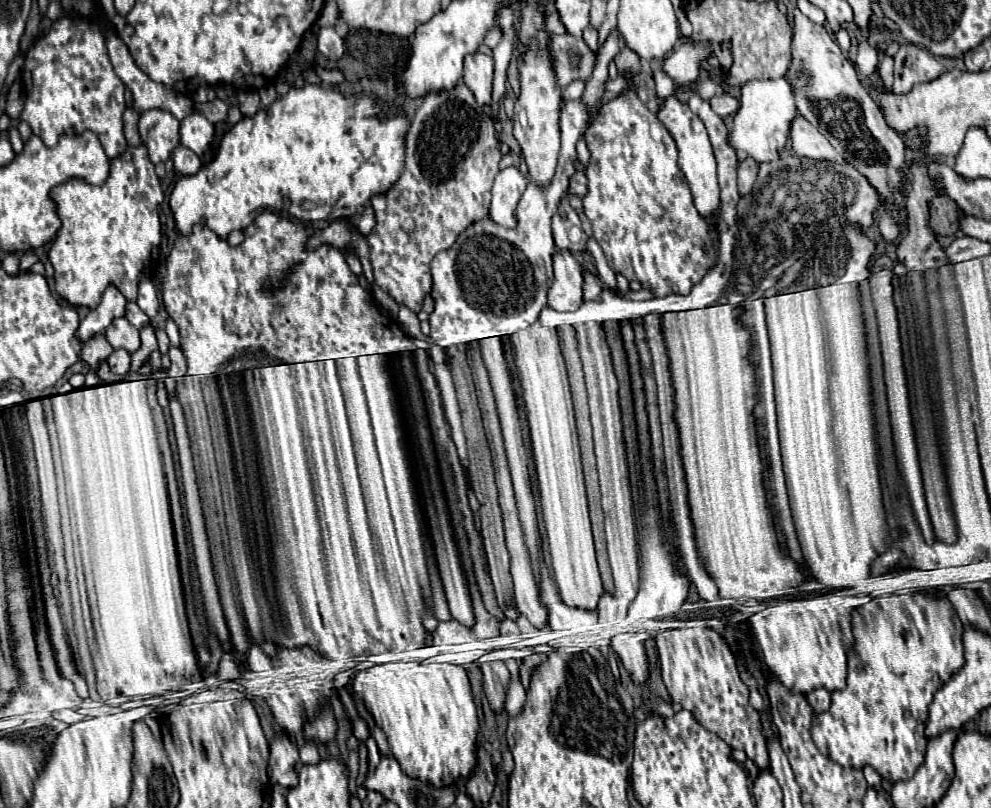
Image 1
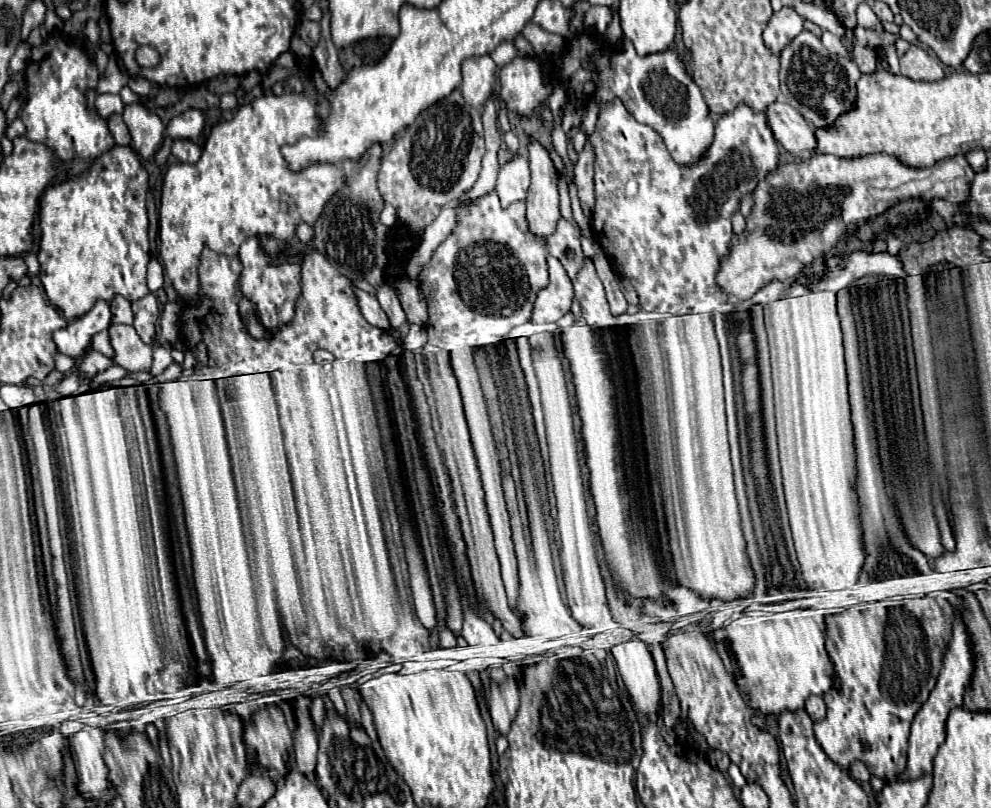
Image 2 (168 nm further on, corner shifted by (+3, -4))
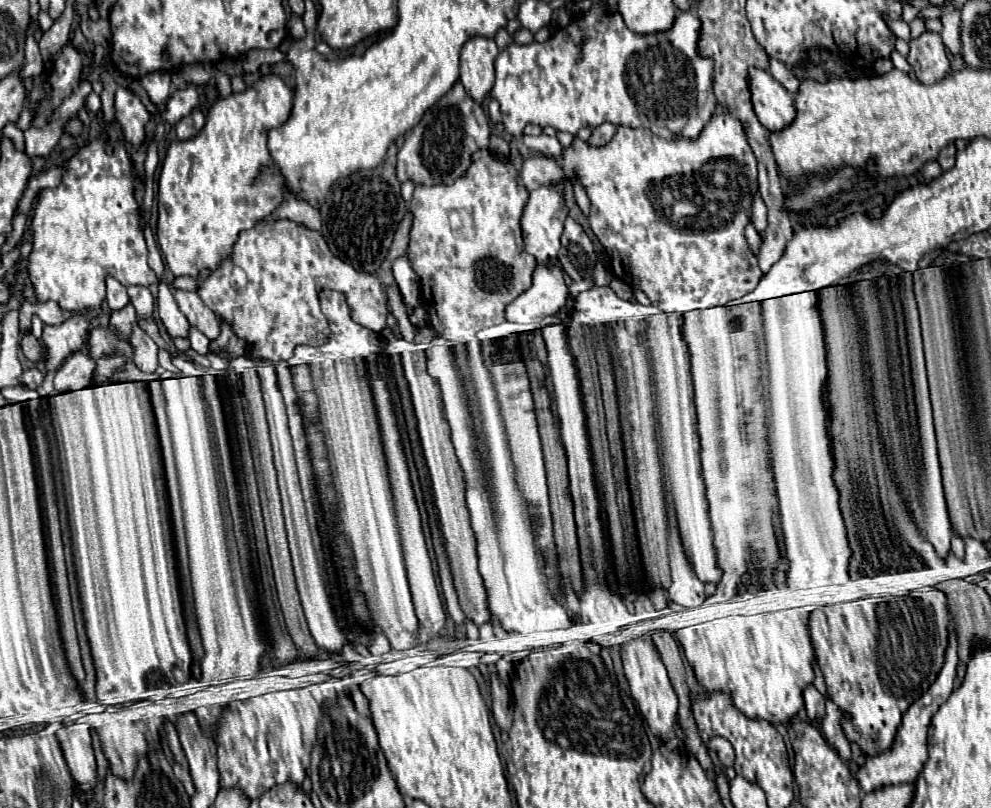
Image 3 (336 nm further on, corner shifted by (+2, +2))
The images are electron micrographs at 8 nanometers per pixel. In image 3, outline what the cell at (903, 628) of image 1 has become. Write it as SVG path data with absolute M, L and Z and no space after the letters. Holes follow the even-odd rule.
M933 589L933 591L915 591L903 597L869 597L861 601L841 603L831 609L825 607L823 611L827 627L821 633L823 637L813 637L813 647L825 683L829 687L831 699L843 713L849 713L847 719L845 717L841 719L845 737L849 741L855 741L865 755L883 753L893 745L903 713L915 699L923 695L923 691L929 689L929 685L937 679L943 667L943 657L949 637L947 599L941 591Z

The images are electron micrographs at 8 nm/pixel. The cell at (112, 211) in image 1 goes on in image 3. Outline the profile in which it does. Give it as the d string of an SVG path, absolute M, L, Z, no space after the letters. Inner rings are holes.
M95 139L67 161L63 183L55 189L41 189L31 217L33 251L29 255L27 273L39 301L55 301L65 311L97 309L105 299L105 275L113 273L123 285L159 283L147 265L147 245L139 227L139 203L133 197L133 165L121 143L113 143L113 155L105 153L105 141Z

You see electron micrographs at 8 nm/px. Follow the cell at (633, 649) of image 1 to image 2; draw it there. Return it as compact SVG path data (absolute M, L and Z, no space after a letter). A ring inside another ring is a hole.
M630 639L626 643L614 645L612 655L632 703L646 715L656 713L660 703L660 683L646 643L640 639Z

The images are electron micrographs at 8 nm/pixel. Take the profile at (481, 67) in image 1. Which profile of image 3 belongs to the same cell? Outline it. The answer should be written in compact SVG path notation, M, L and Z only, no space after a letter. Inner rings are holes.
M471 37L461 49L461 77L465 91L477 103L489 95L495 81L495 57L499 55L497 43L489 37Z

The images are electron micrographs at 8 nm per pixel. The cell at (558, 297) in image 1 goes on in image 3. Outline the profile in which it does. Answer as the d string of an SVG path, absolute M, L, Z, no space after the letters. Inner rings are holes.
M551 261L549 265L537 265L533 271L533 285L507 305L505 319L511 323L539 323L549 315L555 315L567 301L567 285L563 281L561 267Z

